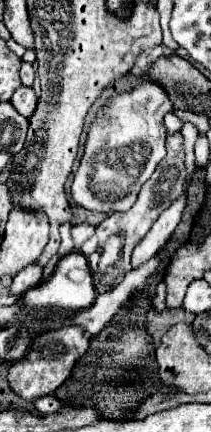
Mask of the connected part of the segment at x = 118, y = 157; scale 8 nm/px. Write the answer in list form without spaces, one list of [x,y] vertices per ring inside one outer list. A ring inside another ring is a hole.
[[[140,83],[132,91],[114,95],[106,105],[102,105],[88,129],[84,155],[70,185],[76,205],[96,213],[122,213],[130,209],[138,197],[140,185],[144,185],[144,181],[154,173],[158,161],[166,155],[164,141],[168,133],[164,127],[164,115],[172,109],[174,107],[166,93],[162,93],[162,87],[150,83]],[[100,167],[106,169],[106,175],[98,173]]]

